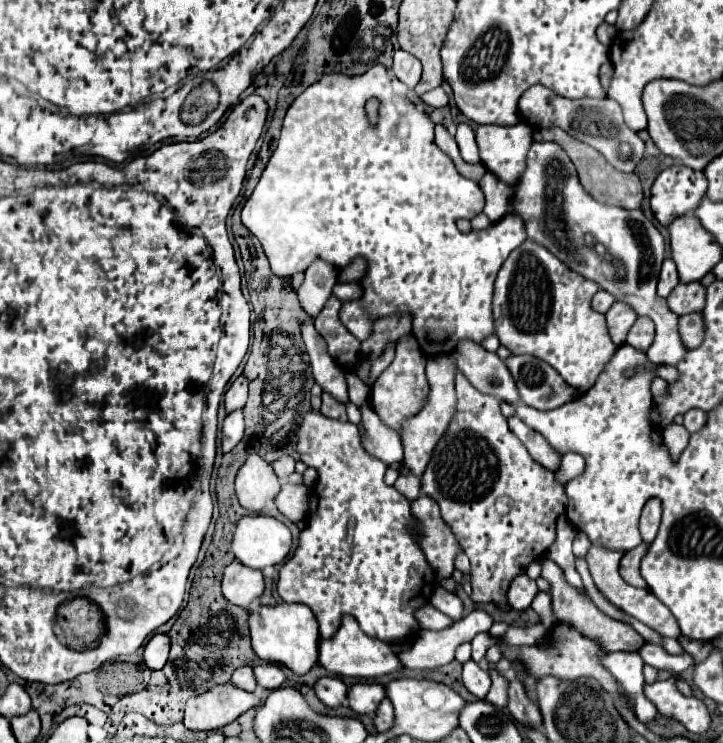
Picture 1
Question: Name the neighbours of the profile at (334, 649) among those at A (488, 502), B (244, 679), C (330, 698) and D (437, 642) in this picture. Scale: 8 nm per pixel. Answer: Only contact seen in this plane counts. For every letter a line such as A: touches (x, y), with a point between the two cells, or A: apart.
A: apart
B: apart
C: touches (337, 676)
D: touches (400, 660)

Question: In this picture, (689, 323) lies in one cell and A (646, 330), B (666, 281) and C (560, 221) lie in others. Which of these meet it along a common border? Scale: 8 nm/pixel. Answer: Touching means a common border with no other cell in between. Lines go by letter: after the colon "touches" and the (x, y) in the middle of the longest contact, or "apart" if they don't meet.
A: apart
B: apart
C: touches (680, 335)

